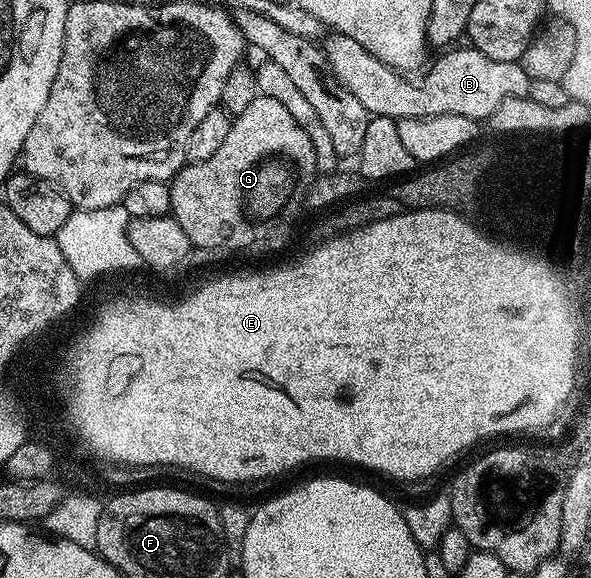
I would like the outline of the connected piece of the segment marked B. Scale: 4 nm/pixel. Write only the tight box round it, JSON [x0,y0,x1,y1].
[324,33,530,121]

